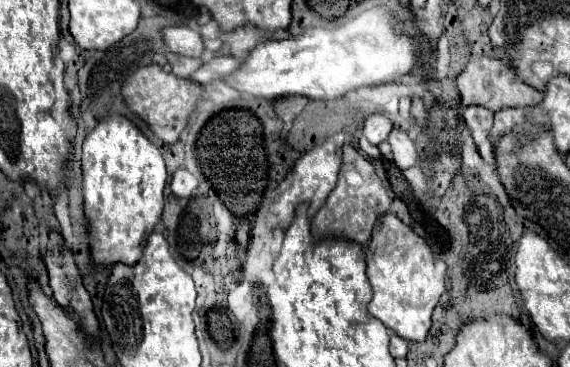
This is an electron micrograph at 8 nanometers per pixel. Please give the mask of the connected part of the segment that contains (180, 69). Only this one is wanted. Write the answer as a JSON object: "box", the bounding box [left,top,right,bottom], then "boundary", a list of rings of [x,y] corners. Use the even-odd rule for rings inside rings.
{"box":[167,53,203,79],"boundary":[[[167,53],[167,59],[173,65],[173,75],[183,79],[189,79],[191,73],[195,73],[203,65],[201,59],[185,59],[183,55],[173,55],[173,53]]]}

